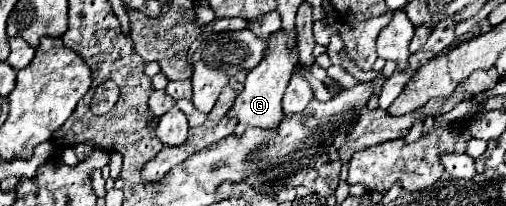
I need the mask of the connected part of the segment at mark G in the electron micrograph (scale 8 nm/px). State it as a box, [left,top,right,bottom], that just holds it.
[229,29,299,135]

